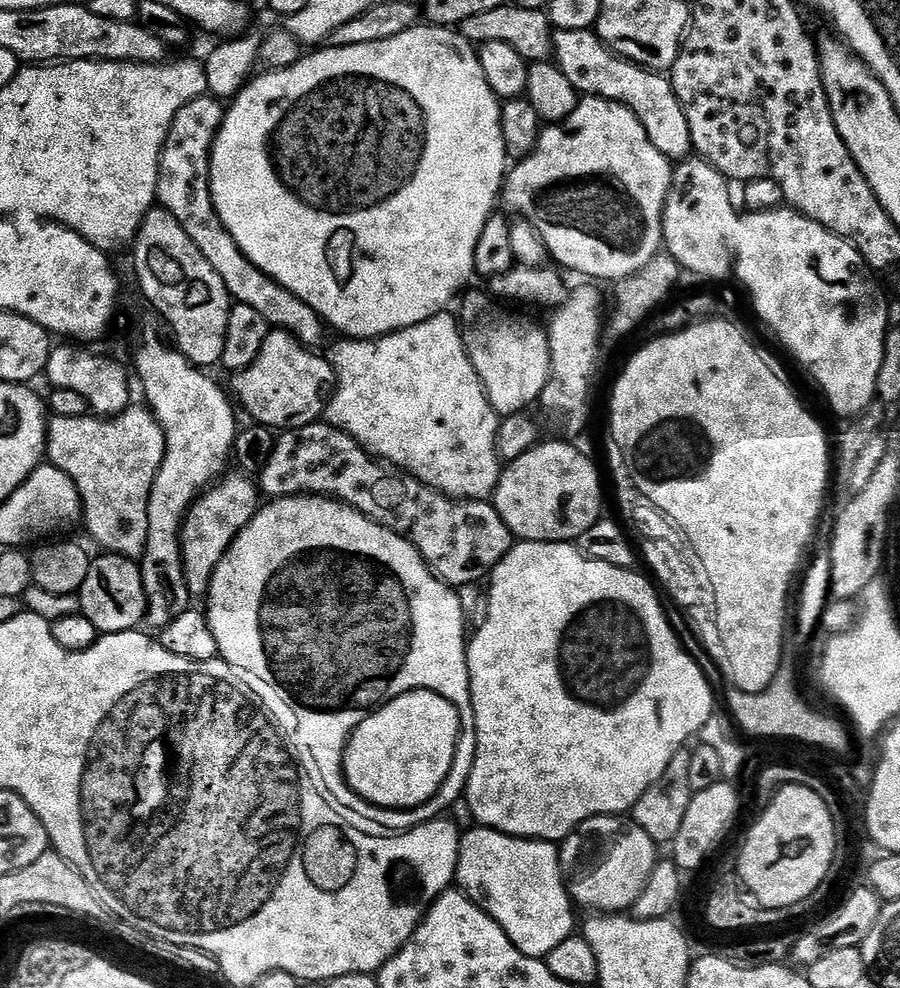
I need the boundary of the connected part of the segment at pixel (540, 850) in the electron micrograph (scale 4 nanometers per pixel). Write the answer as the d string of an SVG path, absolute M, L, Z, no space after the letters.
M475 826L460 837L455 883L527 956L546 958L554 946L573 935L574 900L560 877L560 854L555 843L508 836Z

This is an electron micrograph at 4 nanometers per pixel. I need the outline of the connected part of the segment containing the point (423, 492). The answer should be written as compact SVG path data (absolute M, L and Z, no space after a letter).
M327 422L281 431L270 454L270 462L266 462L266 466L258 473L258 488L268 498L311 494L335 498L341 504L357 508L362 515L369 516L377 524L410 541L420 552L424 563L449 586L472 584L483 576L485 579L498 566L498 562L502 562L514 543L512 531L506 522L502 522L498 510L491 503L483 500L453 500L443 496L407 472L370 456L358 441Z

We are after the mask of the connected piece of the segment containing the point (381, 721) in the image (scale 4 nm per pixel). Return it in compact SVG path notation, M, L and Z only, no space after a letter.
M406 690L398 698L384 704L382 710L370 714L350 734L344 751L344 772L341 774L344 788L356 798L372 798L380 802L383 813L397 812L399 809L412 809L430 802L445 784L450 768L454 764L455 750L460 738L460 717L458 710L434 691Z

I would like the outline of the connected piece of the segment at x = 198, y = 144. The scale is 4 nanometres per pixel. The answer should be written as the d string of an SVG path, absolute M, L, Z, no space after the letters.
M205 94L194 98L194 102L186 102L182 110L174 118L170 126L170 134L164 143L160 155L160 173L156 198L159 207L174 214L178 218L178 226L190 234L194 246L202 250L206 262L214 266L214 274L222 278L229 297L237 304L245 304L258 310L262 318L276 330L292 333L300 339L301 344L316 346L320 335L326 332L320 315L306 306L290 290L286 290L274 278L270 278L234 242L234 238L226 230L222 218L218 218L218 210L212 201L212 183L210 182L210 166L212 165L212 148L216 145L216 136L224 125L226 108L217 97Z

